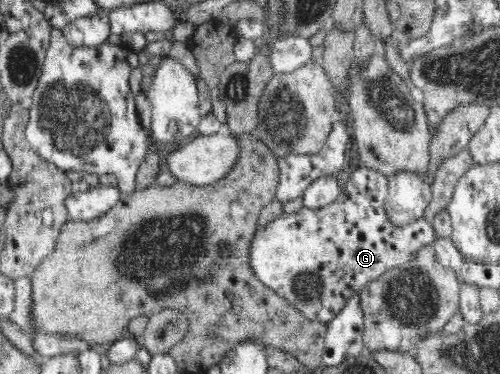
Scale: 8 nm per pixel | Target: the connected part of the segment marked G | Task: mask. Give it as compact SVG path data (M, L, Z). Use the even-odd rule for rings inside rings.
M357 168L342 186L341 195L334 204L318 210L301 208L298 213L280 215L266 227L257 227L249 254L254 276L280 294L289 303L294 303L308 320L319 324L333 321L346 301L360 293L370 281L378 279L391 268L410 260L422 247L438 241L432 222L425 217L406 226L394 226L385 209L389 185L388 177L381 172Z

